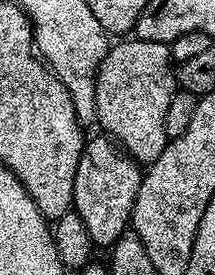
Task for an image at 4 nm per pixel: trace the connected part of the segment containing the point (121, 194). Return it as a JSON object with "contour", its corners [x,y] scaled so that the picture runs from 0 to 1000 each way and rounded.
{"contour":[[[451,484],[437,505],[428,495],[400,516],[386,556],[367,571],[367,615],[349,615],[340,764],[367,775],[367,789],[386,789],[386,818],[405,818],[405,847],[423,847],[437,902],[521,902],[526,884],[553,876],[553,862],[605,822],[660,633],[660,596],[642,593],[633,578],[614,578],[544,509],[507,502],[484,484]]]}

